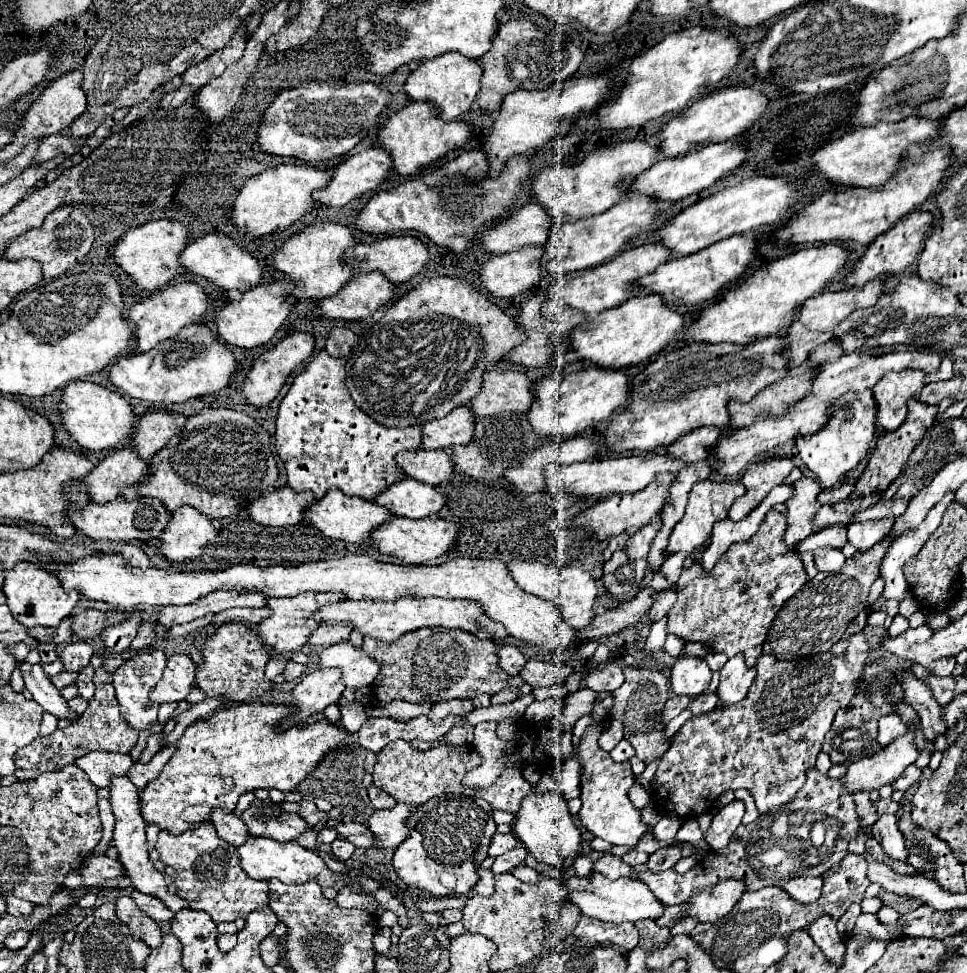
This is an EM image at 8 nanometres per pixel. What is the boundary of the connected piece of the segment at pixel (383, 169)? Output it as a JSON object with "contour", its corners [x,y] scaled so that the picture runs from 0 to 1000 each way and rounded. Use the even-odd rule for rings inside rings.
{"contour":[[[384,151],[371,155],[346,174],[338,192],[326,196],[324,207],[338,213],[355,213],[375,198],[388,194],[398,184],[402,174],[404,163],[398,153]]]}

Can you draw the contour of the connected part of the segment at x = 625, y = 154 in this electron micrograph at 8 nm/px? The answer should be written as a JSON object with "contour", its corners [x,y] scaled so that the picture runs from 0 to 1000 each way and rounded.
{"contour":[[[648,145],[636,151],[624,151],[609,157],[603,165],[595,170],[568,170],[551,182],[547,190],[549,202],[568,217],[572,227],[586,229],[593,225],[609,223],[628,217],[632,211],[640,209],[646,198],[646,190],[655,186],[661,178],[673,172],[681,163],[681,153],[667,145]]]}

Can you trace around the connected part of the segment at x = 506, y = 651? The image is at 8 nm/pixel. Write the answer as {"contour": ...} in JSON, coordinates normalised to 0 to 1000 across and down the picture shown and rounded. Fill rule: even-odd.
{"contour":[[[520,663],[514,671],[516,675],[516,683],[526,692],[526,694],[537,694],[539,686],[545,681],[545,677],[541,675],[541,671],[535,665],[528,663]]]}

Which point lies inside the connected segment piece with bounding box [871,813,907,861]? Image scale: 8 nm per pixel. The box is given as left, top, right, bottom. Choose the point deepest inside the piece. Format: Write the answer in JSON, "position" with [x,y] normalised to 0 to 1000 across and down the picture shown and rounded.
{"position":[916,854]}

